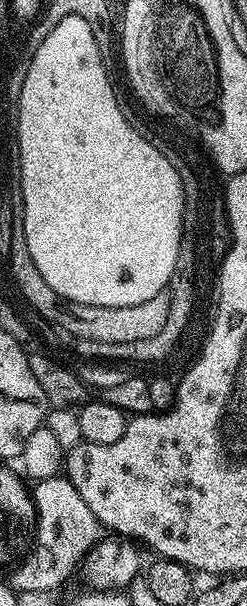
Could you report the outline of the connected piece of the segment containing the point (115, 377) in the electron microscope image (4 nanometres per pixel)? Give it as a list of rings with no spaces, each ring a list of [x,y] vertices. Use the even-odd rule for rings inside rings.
[[[198,172],[198,178],[194,180],[194,202],[190,198],[184,198],[183,204],[183,232],[180,234],[178,258],[174,264],[174,272],[170,280],[158,292],[159,297],[167,299],[167,313],[164,320],[152,334],[145,334],[144,338],[132,338],[127,341],[101,341],[98,338],[84,338],[84,335],[73,334],[72,330],[65,329],[60,322],[52,321],[47,314],[42,314],[39,320],[35,320],[35,343],[27,355],[30,370],[34,375],[38,386],[42,388],[45,401],[52,408],[70,408],[83,401],[88,388],[91,397],[99,401],[114,404],[121,410],[137,414],[153,414],[166,410],[171,405],[170,392],[174,392],[180,385],[184,371],[193,361],[195,355],[203,346],[208,331],[211,330],[215,315],[212,313],[212,301],[214,298],[214,277],[219,271],[221,263],[231,245],[230,227],[227,218],[227,206],[224,203],[224,190],[218,188],[220,180],[217,172]],[[176,278],[188,278],[188,290],[180,290],[180,294],[188,294],[188,314],[184,314],[184,322],[180,322],[180,330],[168,330],[168,318],[172,318],[172,302],[176,302]],[[168,334],[176,334],[172,342],[168,342]]]

